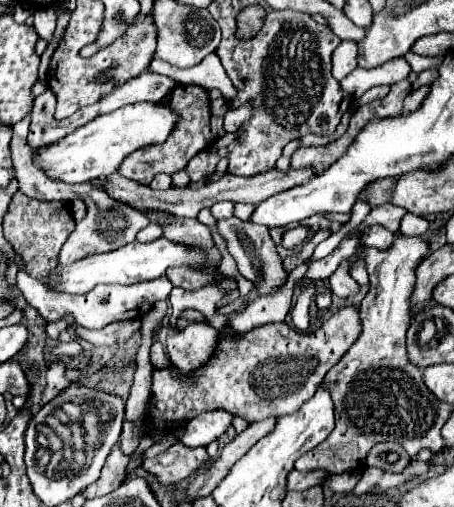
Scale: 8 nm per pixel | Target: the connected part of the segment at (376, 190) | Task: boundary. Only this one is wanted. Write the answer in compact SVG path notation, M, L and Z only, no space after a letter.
M378 179L370 187L366 187L358 199L364 199L370 205L370 209L374 209L374 207L390 201L390 187L394 187L394 181L380 181Z

